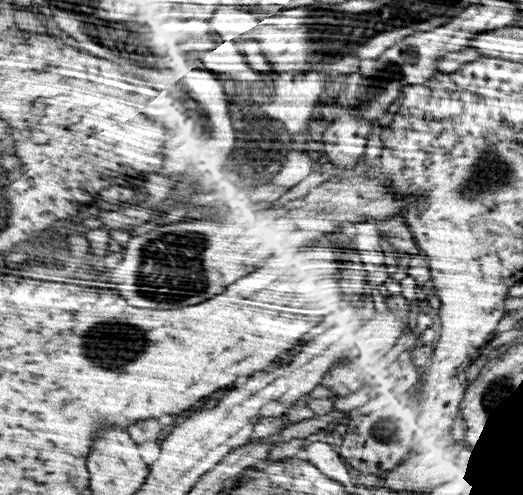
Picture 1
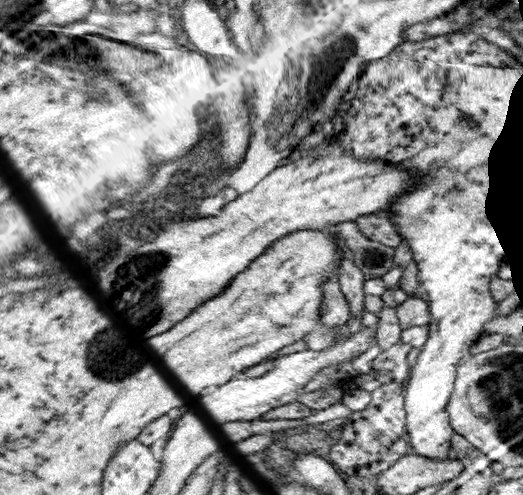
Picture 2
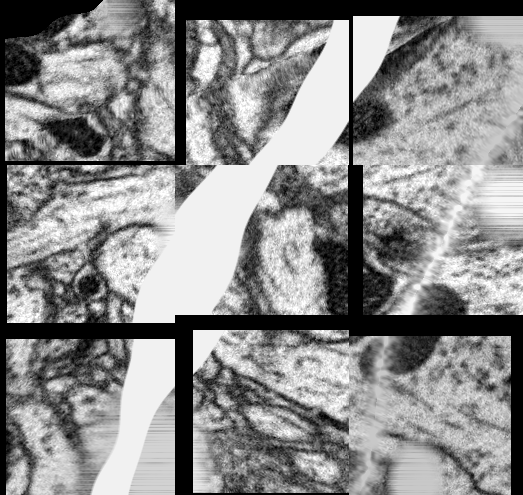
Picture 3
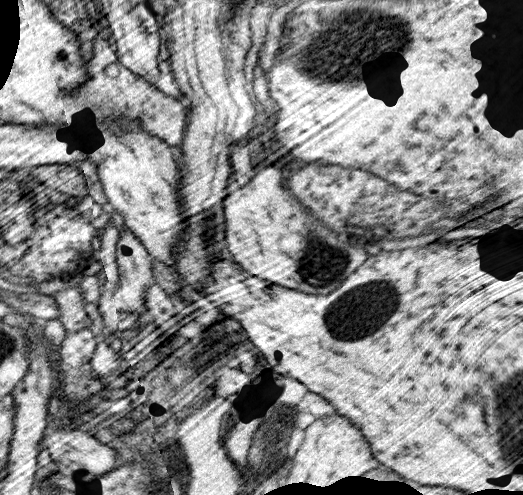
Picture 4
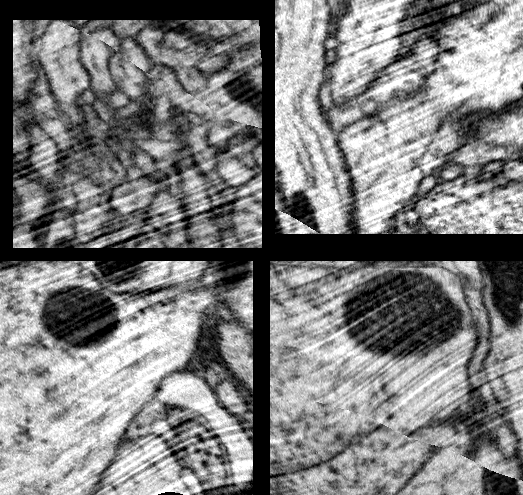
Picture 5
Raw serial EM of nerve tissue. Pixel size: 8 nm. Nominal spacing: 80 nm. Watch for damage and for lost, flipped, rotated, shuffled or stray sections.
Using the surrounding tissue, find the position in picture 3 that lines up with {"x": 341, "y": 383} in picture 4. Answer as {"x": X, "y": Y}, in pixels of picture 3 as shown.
{"x": 415, "y": 420}

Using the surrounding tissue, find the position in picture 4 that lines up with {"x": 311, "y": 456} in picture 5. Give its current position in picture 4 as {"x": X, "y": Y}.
{"x": 423, "y": 180}

